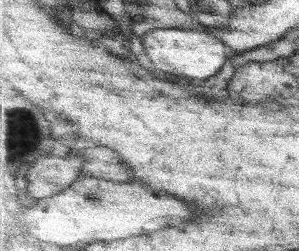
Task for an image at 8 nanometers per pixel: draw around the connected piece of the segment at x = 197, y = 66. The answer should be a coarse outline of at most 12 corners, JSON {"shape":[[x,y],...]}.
{"shape":[[160,28],[142,37],[160,72],[195,86],[227,62],[212,33]]}

